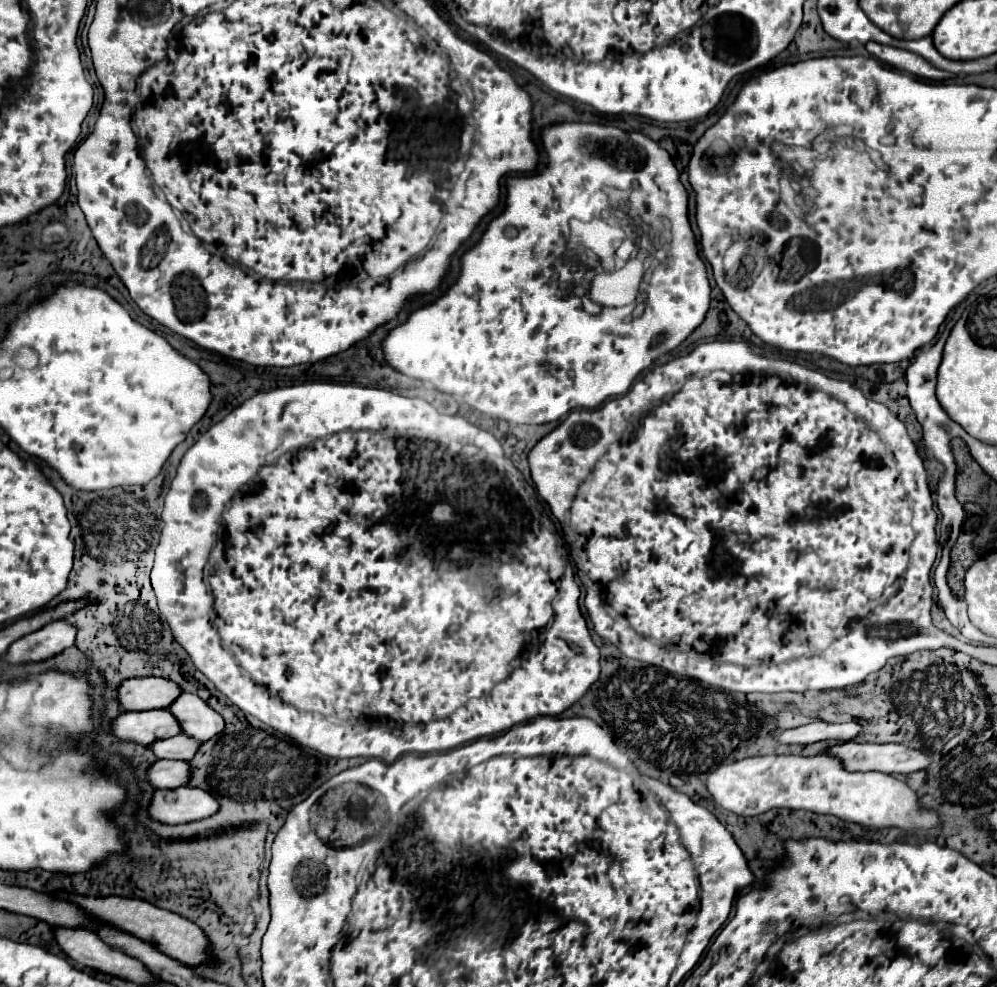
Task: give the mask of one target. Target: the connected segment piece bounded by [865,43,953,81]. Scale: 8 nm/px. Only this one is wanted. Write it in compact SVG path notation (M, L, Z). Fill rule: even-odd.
M867 43L865 47L879 61L883 61L883 63L895 67L895 69L907 71L911 75L917 75L917 77L923 77L923 79L931 79L931 81L945 81L945 79L953 77L951 73L929 65L929 61L925 61L923 57L917 57L911 51L897 49L897 47L887 47L887 45L879 45L879 43Z

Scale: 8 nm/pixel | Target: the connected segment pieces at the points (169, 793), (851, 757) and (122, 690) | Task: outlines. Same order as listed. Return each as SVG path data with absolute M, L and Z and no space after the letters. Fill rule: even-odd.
M195 787L161 789L155 791L149 811L153 819L163 823L191 823L215 815L219 801L215 801L211 793Z
M843 743L829 749L831 755L843 759L849 771L883 771L883 773L913 773L923 771L931 763L931 757L923 751L909 749L903 743Z
M163 677L127 679L119 687L119 701L127 711L167 709L179 695L181 687Z

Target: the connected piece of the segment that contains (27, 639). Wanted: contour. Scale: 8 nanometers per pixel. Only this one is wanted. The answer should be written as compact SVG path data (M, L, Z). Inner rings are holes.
M65 619L47 623L43 629L17 639L5 659L9 663L25 663L25 661L43 661L49 659L63 649L71 647L77 637L77 627Z

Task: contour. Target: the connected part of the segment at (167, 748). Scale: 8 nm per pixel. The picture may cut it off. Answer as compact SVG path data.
M181 733L177 737L151 743L151 749L159 759L191 759L195 751L199 751L199 745L203 745L203 741L197 741Z

